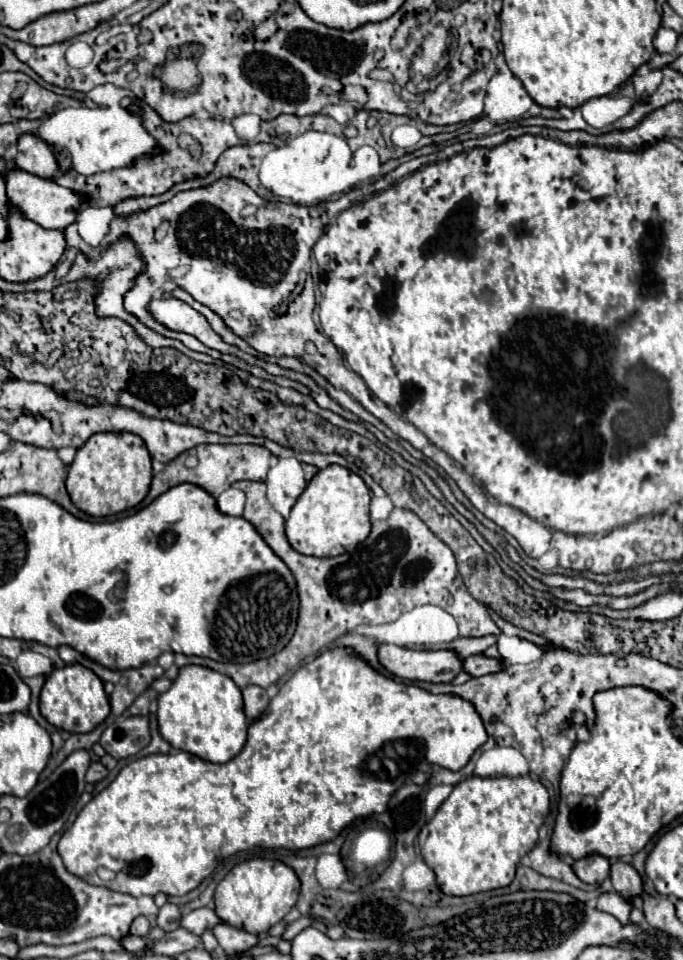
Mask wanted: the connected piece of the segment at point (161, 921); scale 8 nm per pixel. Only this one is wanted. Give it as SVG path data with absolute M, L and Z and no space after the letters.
M166 903L164 907L160 907L156 921L158 921L158 927L162 927L164 931L172 931L180 925L180 917L182 917L180 909L172 903Z

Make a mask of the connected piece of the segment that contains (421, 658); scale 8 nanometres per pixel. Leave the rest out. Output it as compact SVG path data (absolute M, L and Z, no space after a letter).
M390 643L378 645L380 665L408 681L448 683L462 671L462 659L452 651L412 651Z

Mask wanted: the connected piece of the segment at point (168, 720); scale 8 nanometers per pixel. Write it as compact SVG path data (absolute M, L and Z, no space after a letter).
M198 665L180 669L172 687L158 697L160 735L176 749L188 751L210 763L226 763L236 757L246 743L248 721L244 715L242 693L236 683L218 671Z

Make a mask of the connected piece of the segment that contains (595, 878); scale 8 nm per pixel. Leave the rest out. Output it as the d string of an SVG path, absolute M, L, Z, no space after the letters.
M584 857L574 863L574 873L588 885L600 885L610 877L610 861L606 857Z

